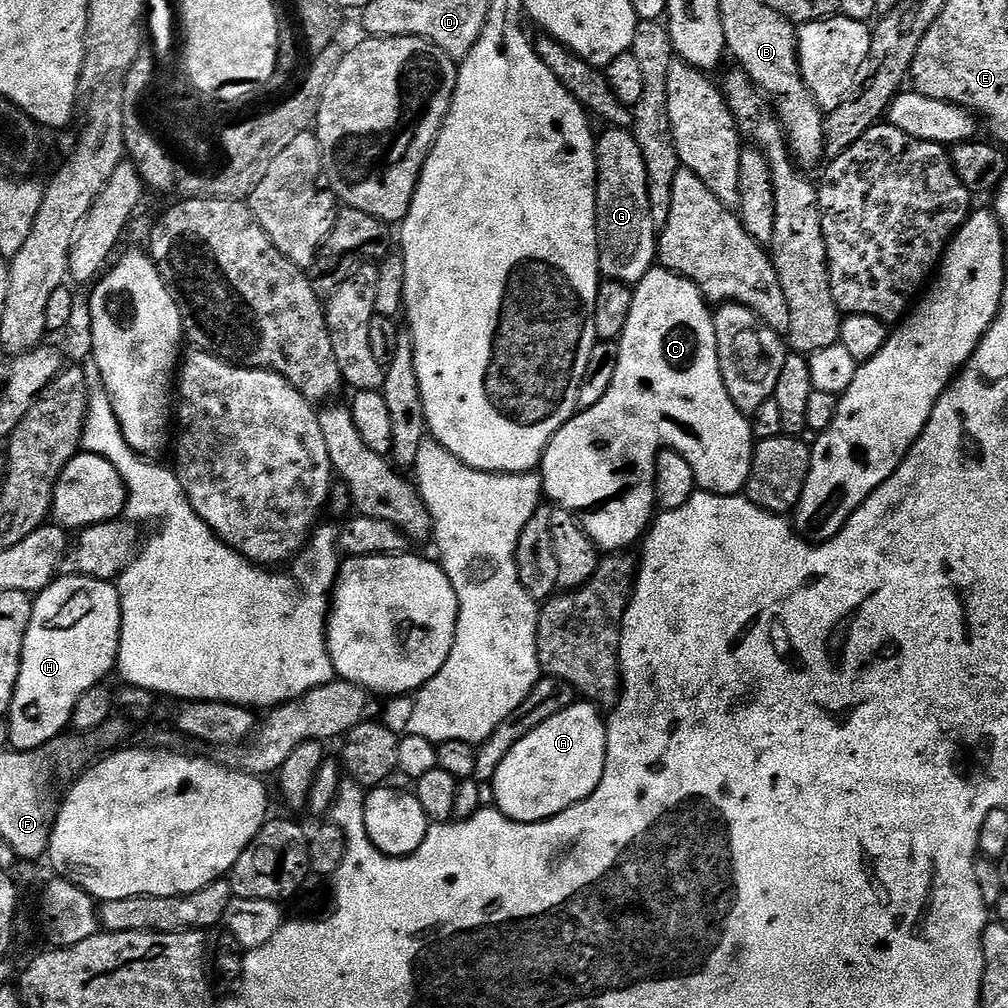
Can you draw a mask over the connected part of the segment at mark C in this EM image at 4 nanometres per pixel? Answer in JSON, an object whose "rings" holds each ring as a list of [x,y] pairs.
{"rings":[[[653,266],[639,284],[635,285],[630,306],[630,319],[626,321],[626,330],[620,335],[618,341],[620,353],[618,354],[618,370],[614,370],[614,382],[610,382],[610,390],[606,390],[606,398],[598,402],[598,406],[590,406],[577,411],[572,419],[554,434],[548,448],[540,460],[539,474],[544,480],[544,496],[556,503],[557,509],[576,513],[584,532],[595,542],[597,549],[604,554],[620,554],[647,533],[657,511],[656,503],[656,455],[665,450],[682,454],[686,462],[694,470],[697,485],[705,492],[712,492],[715,496],[734,496],[743,493],[748,486],[750,470],[752,469],[752,454],[754,451],[754,437],[749,417],[744,416],[734,406],[730,394],[726,394],[726,386],[722,382],[722,370],[718,362],[718,342],[714,330],[714,316],[710,305],[704,296],[689,280],[669,272],[667,268]]]}

